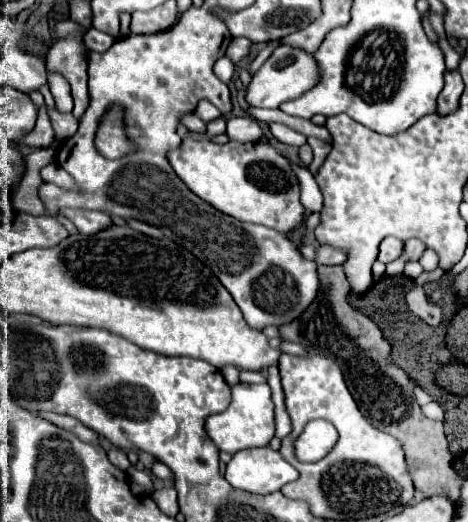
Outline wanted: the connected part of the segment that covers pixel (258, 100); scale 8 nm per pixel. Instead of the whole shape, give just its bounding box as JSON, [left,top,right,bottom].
[247,44,319,108]

